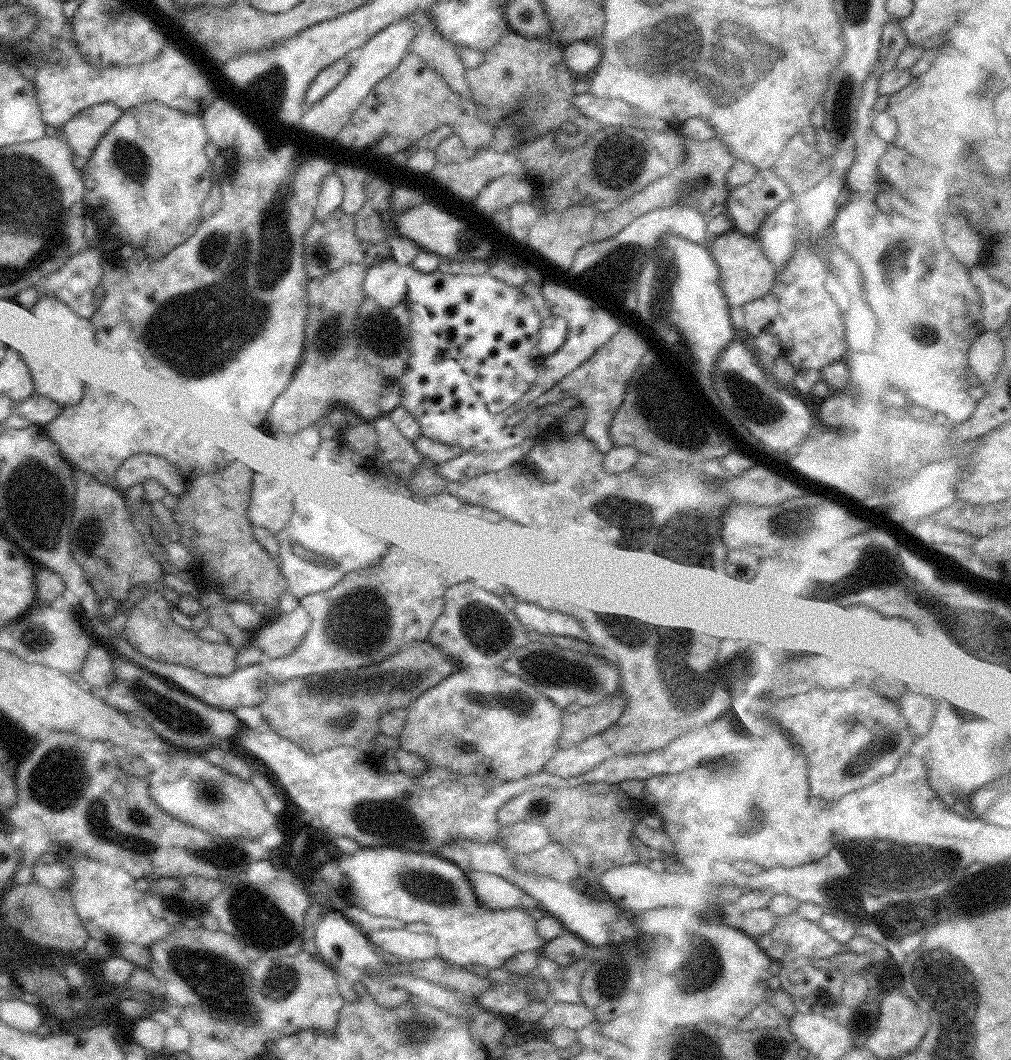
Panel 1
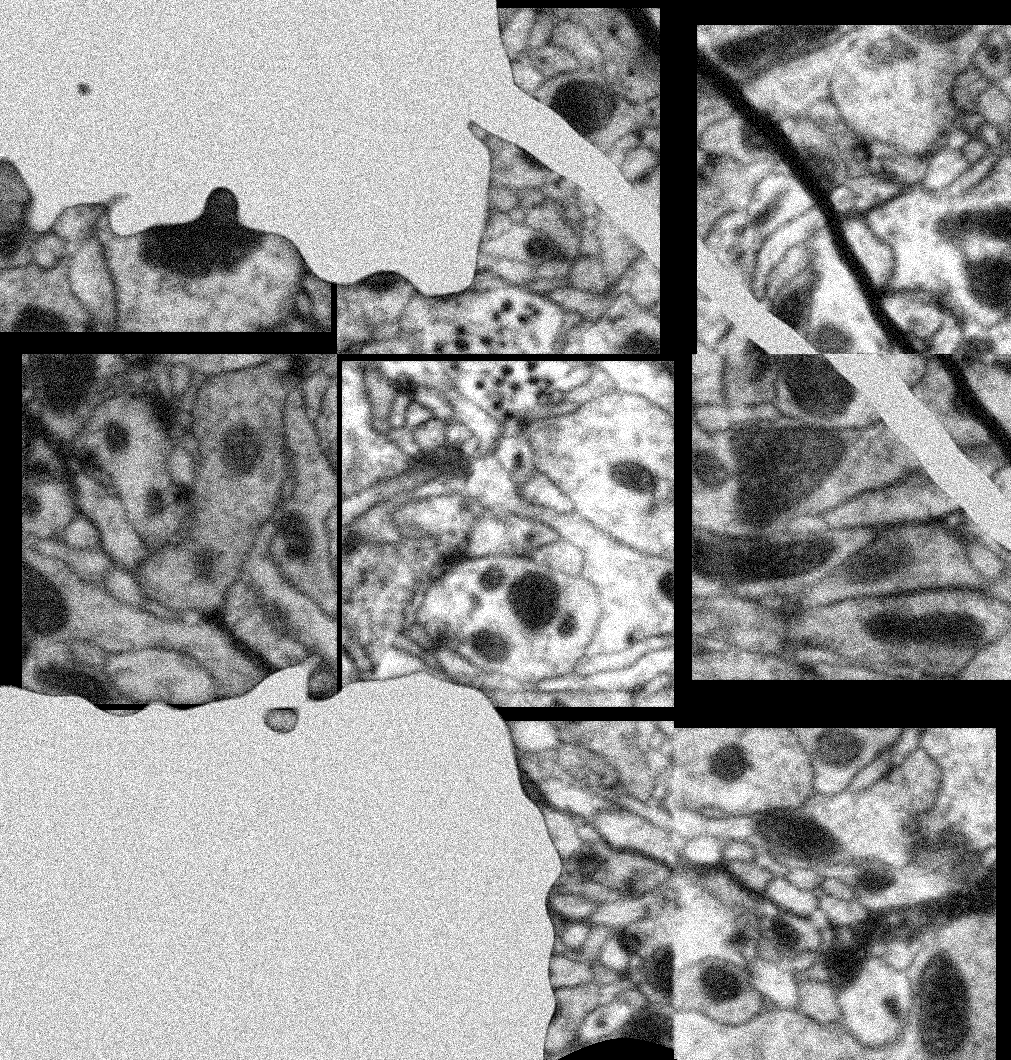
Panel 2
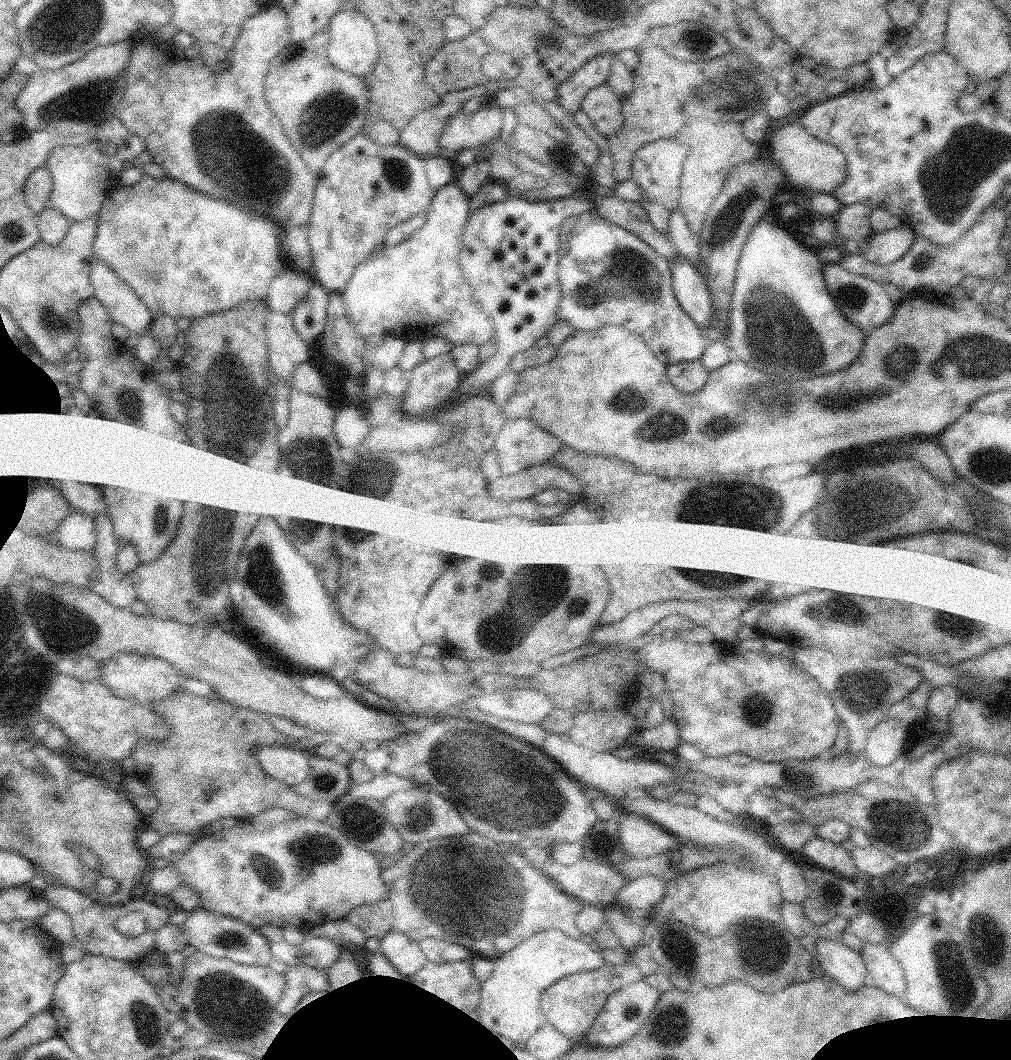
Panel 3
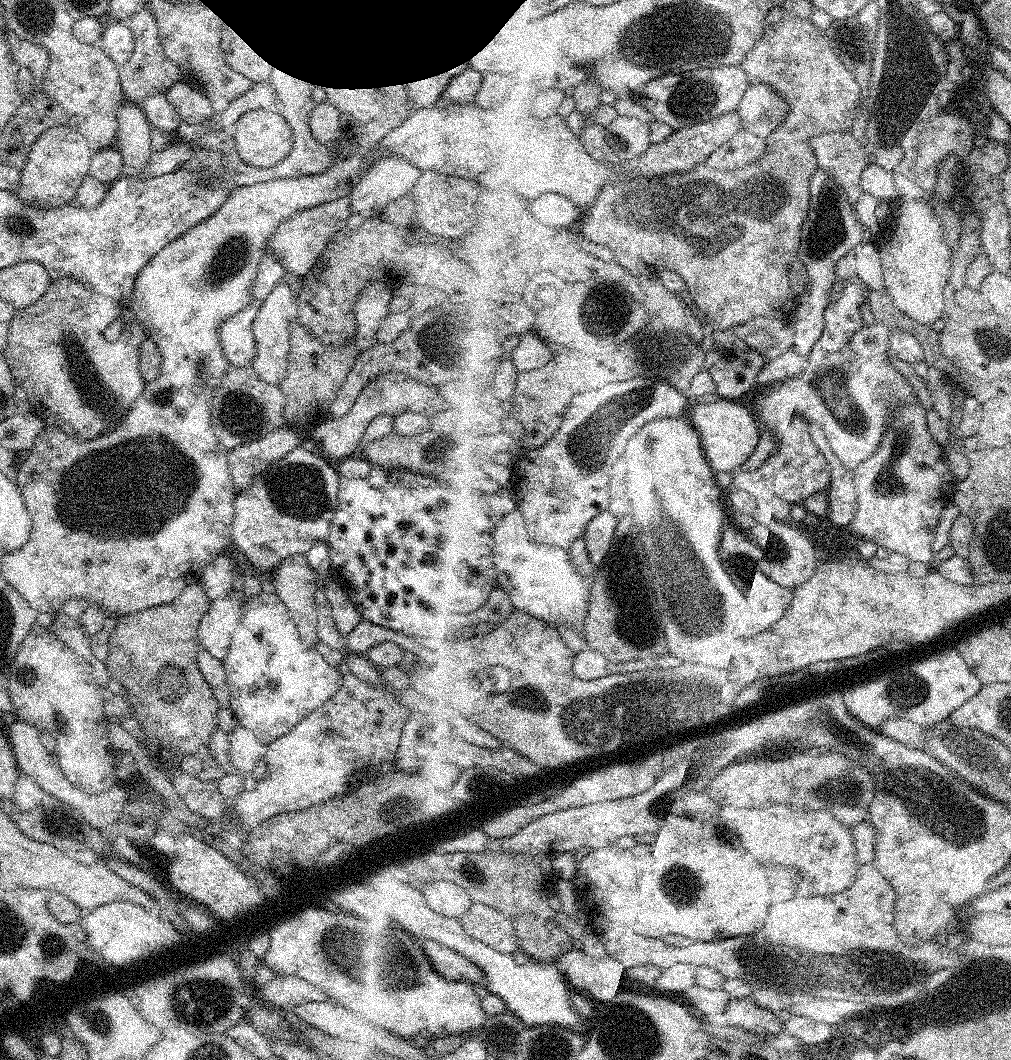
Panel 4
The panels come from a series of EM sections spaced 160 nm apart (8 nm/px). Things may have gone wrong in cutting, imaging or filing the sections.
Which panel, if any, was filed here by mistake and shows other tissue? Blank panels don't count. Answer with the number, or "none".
none

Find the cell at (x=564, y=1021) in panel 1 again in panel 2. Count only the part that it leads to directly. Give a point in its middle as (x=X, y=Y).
(x=612, y=915)

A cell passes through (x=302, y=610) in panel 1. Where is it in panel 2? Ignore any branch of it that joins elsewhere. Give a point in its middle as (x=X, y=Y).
(x=300, y=545)

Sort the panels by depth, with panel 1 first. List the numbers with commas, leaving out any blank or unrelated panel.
1, 4, 2, 3

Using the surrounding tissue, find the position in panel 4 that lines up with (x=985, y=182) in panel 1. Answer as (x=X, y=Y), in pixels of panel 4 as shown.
(x=968, y=350)

